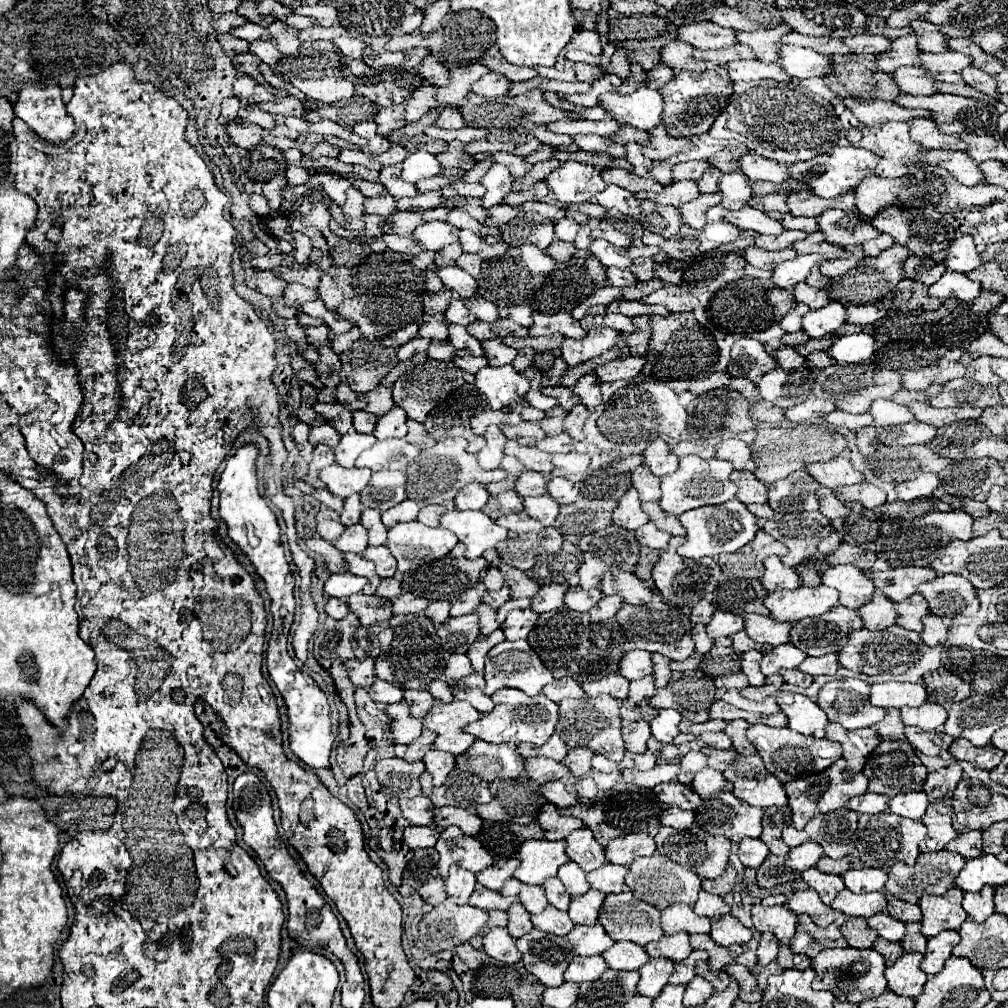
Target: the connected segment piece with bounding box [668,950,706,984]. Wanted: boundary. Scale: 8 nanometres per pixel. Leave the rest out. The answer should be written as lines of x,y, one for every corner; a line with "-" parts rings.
692,950
692,954
690,954
686,960
678,962
678,964
674,966
674,972
672,972
670,978
668,978
668,984
688,984
688,982
694,978
694,964
696,964
698,960
706,960
706,952
702,952
702,950

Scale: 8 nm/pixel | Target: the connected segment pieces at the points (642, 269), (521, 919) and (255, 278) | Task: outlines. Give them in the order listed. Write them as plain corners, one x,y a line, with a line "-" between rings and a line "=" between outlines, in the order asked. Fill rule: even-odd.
634,258
630,272
632,272
638,280
650,280
650,278
654,278
654,276
652,276
654,266
656,266
656,262
654,262
652,258
=
512,904
508,908
508,926
506,926
508,934
512,938
520,938
522,934
530,932
532,928
534,926
530,924
530,914
522,908
522,904
=
262,270
262,272
254,272
250,278
248,278
248,286
258,290
260,294
268,296
268,298
274,298
274,296
280,296
282,290
286,288
286,282
276,278
274,272
270,270

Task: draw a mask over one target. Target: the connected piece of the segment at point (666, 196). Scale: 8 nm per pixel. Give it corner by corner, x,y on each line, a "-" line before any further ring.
684,180
684,182
674,182
674,184
668,184
664,186
664,190
660,194
654,194
654,192
636,192
636,198
638,200
652,200
656,204
672,204
672,206
680,206
684,202
690,202
694,198
698,198
700,192
696,188
696,182
694,180

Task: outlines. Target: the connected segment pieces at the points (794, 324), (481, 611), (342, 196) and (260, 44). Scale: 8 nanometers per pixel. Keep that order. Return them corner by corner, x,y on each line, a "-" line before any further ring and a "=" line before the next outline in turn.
796,304
782,320
780,320
780,328
784,332
798,332
800,330
800,320
802,316
808,312
808,308
804,304
=
478,604
476,608
476,614
480,618
480,634
490,634
498,628
498,622
496,622
496,610
488,608
486,604
=
314,174
314,176
310,176
310,180
304,186
294,188
294,192
304,194
306,190
316,188
316,184
338,206
342,206
342,200
346,200
346,188
350,188
350,182
338,174
=
256,40
256,42
250,42
248,52
254,54
260,62
266,62
268,66
276,66
276,62
278,62
280,56
282,56
282,54
278,52
276,44
270,42
270,40

